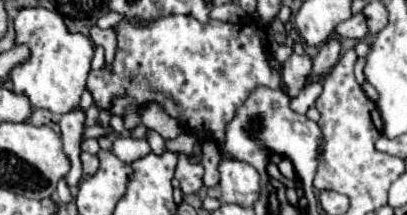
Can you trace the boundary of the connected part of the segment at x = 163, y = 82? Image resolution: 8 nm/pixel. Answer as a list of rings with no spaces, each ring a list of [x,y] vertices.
[[[171,16],[171,18],[159,18],[149,24],[131,24],[131,22],[119,22],[117,26],[117,52],[111,68],[91,70],[87,78],[87,90],[91,92],[95,106],[99,110],[109,110],[111,114],[125,114],[125,108],[129,106],[143,106],[149,102],[159,104],[171,118],[179,120],[181,126],[185,126],[187,132],[203,140],[213,140],[217,144],[225,142],[225,126],[235,118],[235,112],[247,96],[259,88],[267,86],[273,90],[287,90],[279,70],[271,68],[267,58],[267,46],[261,42],[261,28],[253,22],[221,22],[221,20],[209,20],[201,24],[195,18],[187,16]]]

